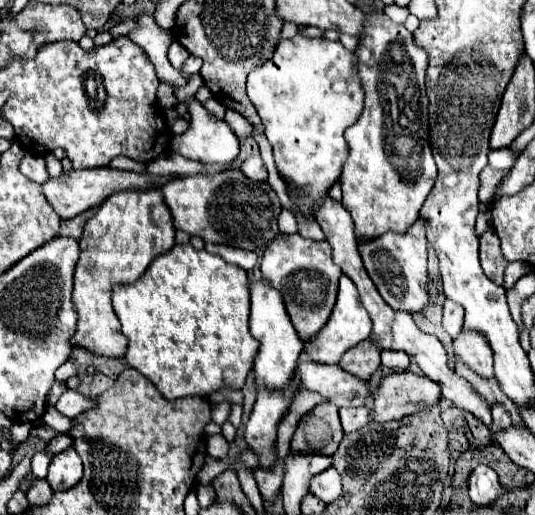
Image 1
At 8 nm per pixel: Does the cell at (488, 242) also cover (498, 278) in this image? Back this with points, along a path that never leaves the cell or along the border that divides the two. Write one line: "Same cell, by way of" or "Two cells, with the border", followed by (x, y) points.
Same cell, by way of (499, 260)

